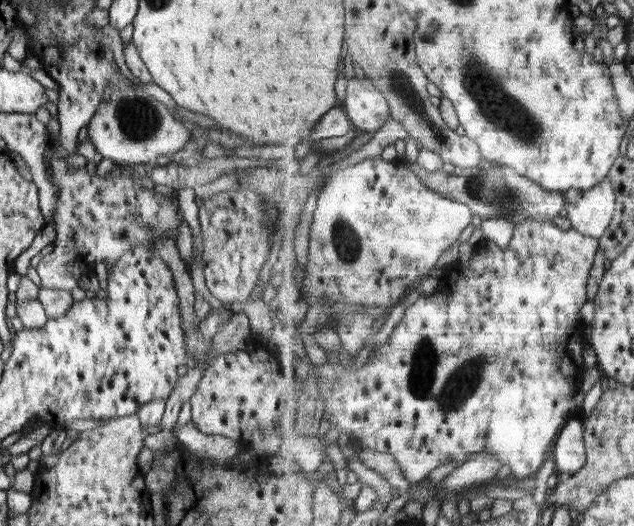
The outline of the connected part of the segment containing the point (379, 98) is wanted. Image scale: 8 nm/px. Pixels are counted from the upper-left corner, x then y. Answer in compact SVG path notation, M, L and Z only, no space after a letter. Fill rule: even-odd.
M369 76L362 80L354 77L349 81L347 88L345 109L357 126L374 132L385 127L393 116L393 107L389 97L377 87L375 81Z

